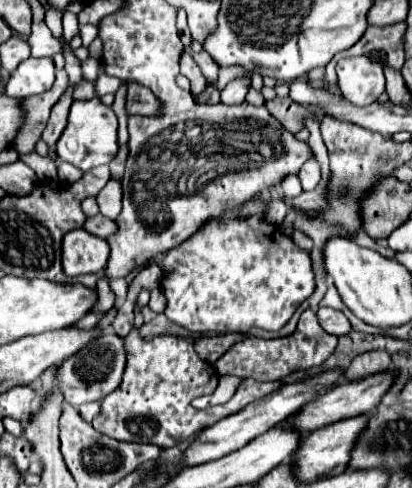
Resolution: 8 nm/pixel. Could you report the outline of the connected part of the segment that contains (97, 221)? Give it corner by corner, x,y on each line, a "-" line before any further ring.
96,215
96,217
90,217
86,223
84,223
84,229
96,237
102,237
102,239
108,239
112,233
116,233
116,223
104,215

